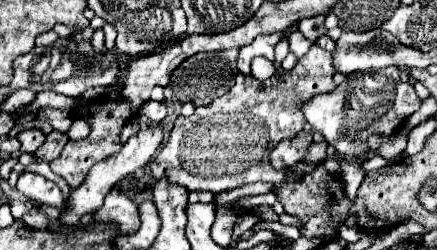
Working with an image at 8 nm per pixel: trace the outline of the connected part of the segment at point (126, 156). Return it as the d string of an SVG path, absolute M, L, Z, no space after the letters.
M162 124L148 126L148 128L144 128L144 130L138 130L134 136L130 136L128 142L122 146L122 150L116 152L116 156L110 156L108 160L102 160L100 164L96 164L96 166L92 168L92 172L88 172L88 180L84 180L84 184L80 184L78 188L74 188L74 190L70 192L70 206L68 206L66 212L62 212L60 220L62 220L64 224L70 224L70 226L72 226L72 224L78 224L78 220L80 220L84 214L88 214L88 212L94 214L94 212L102 206L104 196L112 190L112 186L114 186L118 180L126 178L128 174L136 172L138 168L142 168L142 166L146 166L146 164L150 162L150 158L156 154L156 150L158 150L158 146L162 144L162 140L164 140L164 126L162 126Z

